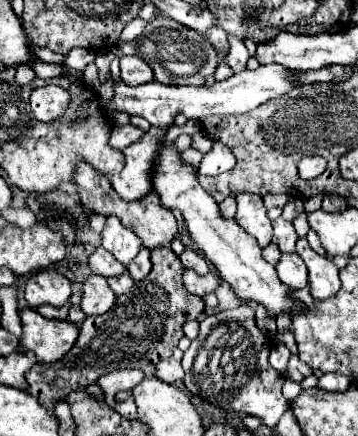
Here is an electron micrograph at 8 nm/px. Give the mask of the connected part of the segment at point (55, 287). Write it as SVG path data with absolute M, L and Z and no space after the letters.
M38 271L26 283L26 301L30 303L30 307L38 307L44 303L52 307L62 307L68 303L70 293L70 281L56 271Z

